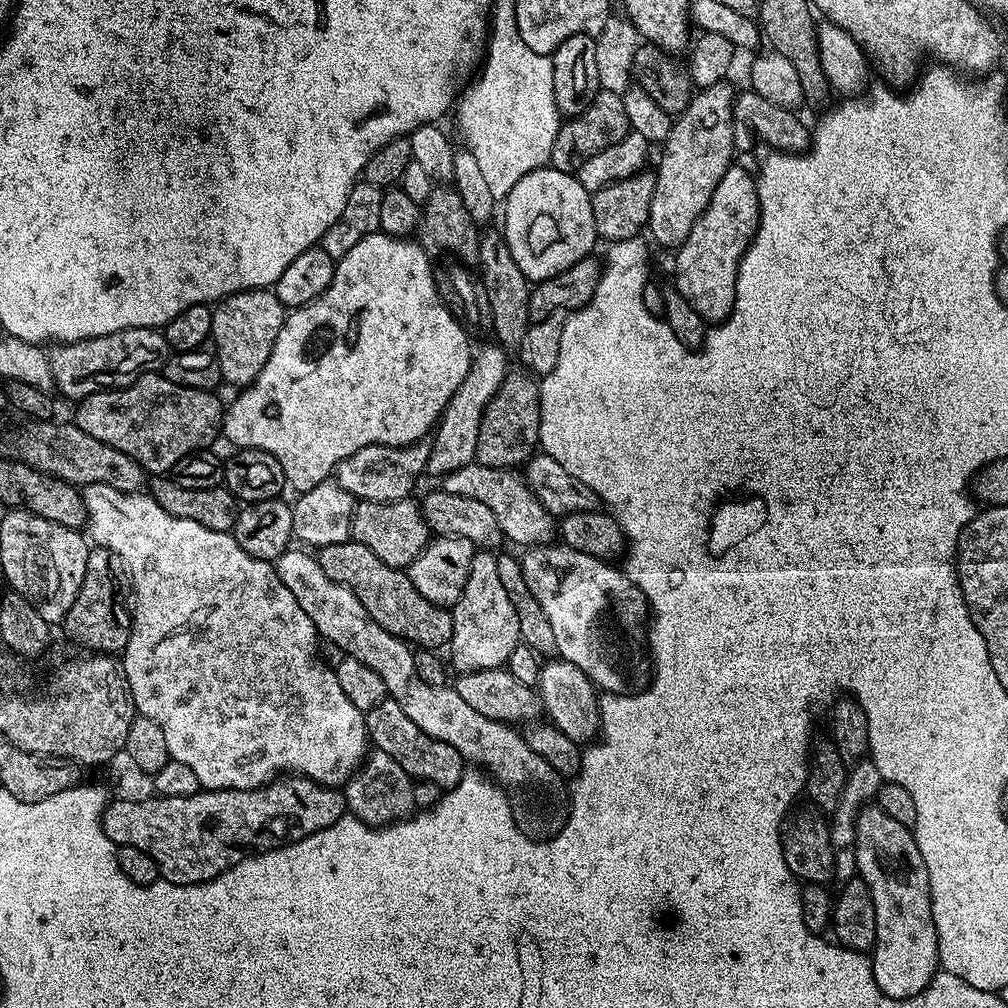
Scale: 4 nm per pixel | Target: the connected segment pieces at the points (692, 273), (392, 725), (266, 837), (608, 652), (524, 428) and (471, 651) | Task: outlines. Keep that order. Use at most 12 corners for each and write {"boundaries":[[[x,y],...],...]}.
{"boundaries":[[[733,166],[679,245],[677,292],[706,322],[736,301],[760,225],[758,180]],[[391,698],[366,713],[369,741],[413,781],[466,775],[454,746],[418,730]],[[305,779],[104,804],[114,845],[200,884],[346,815]],[[532,546],[559,659],[608,694],[649,683],[650,603],[619,567]],[[509,375],[484,405],[475,463],[516,468],[540,438],[540,389]],[[477,551],[451,605],[457,673],[505,667],[522,643],[496,556]]]}

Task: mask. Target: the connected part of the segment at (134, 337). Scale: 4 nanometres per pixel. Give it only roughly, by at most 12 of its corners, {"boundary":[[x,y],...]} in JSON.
{"boundary":[[125,327],[47,353],[75,398],[159,369],[163,331]]}

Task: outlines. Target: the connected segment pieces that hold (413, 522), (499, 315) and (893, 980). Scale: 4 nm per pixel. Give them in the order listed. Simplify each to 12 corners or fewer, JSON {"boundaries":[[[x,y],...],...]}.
{"boundaries":[[[412,498],[361,500],[351,535],[407,569],[430,543]],[[503,235],[480,242],[490,332],[504,350],[526,338],[530,281]],[[856,813],[859,879],[874,898],[873,976],[888,995],[937,969],[926,862],[913,829]]]}

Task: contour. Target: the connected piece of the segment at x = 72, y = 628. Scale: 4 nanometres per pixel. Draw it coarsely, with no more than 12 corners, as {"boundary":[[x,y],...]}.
{"boundary":[[93,547],[62,629],[96,654],[132,629],[124,562]]}

